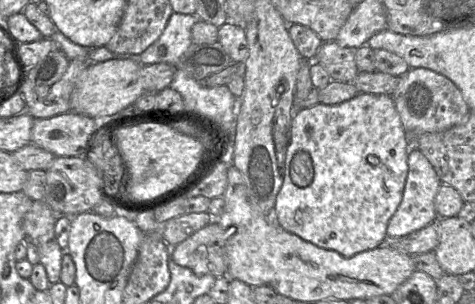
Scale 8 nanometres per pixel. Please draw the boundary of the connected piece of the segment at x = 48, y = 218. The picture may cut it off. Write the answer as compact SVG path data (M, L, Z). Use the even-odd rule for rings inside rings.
M34 201L31 209L23 216L23 230L36 246L40 264L46 270L51 284L60 282L63 249L55 236L57 215L44 201Z

